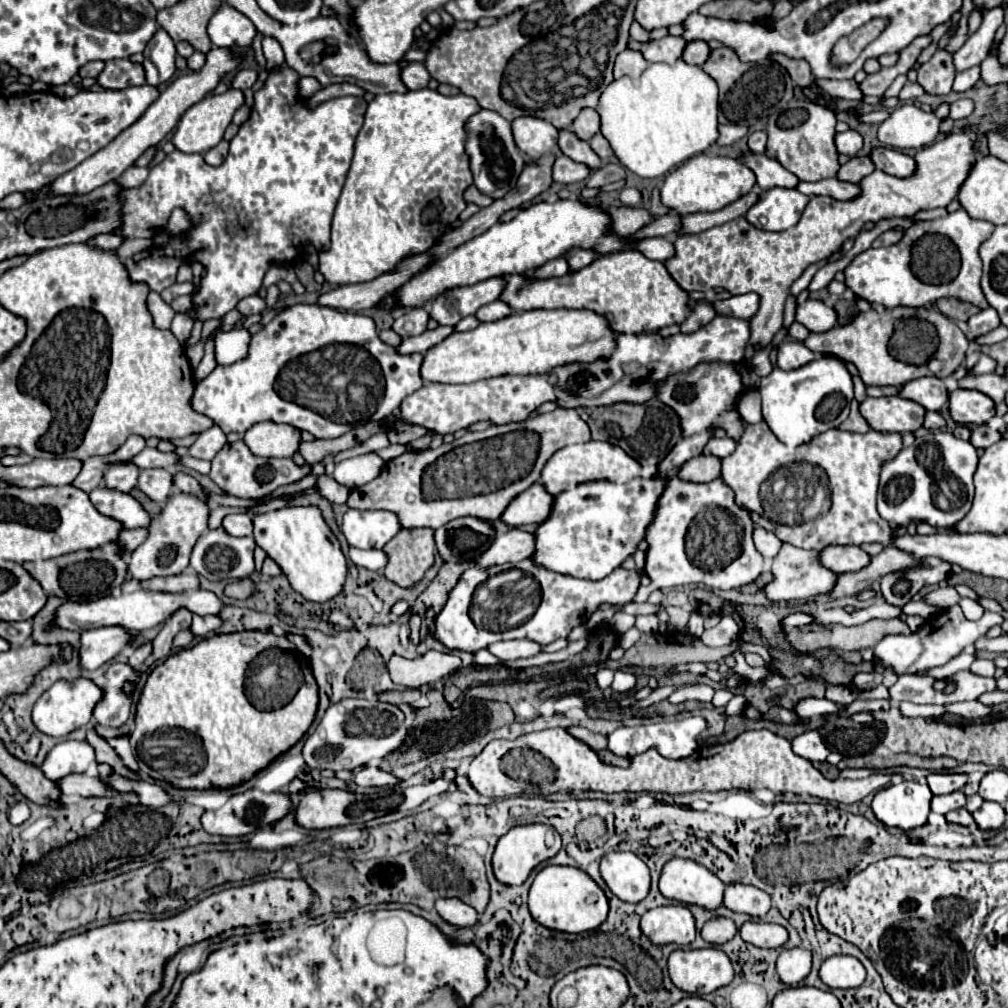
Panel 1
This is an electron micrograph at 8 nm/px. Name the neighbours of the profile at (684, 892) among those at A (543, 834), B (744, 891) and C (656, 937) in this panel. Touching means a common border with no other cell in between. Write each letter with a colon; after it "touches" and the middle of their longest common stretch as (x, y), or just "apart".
A: apart
B: touches (723, 893)
C: touches (682, 903)

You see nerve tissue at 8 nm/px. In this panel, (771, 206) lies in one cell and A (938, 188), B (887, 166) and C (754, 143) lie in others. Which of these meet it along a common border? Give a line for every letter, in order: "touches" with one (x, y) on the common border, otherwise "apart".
A: touches (776, 231)
B: apart
C: apart

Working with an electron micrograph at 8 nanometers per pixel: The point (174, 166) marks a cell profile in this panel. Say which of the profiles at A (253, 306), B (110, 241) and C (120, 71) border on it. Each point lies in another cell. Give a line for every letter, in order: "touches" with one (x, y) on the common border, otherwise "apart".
A: touches (244, 297)
B: touches (120, 233)
C: apart

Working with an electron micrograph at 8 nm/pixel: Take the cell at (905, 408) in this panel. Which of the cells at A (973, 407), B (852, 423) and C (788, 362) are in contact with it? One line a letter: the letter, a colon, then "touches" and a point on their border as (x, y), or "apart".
A: apart
B: touches (863, 417)
C: apart

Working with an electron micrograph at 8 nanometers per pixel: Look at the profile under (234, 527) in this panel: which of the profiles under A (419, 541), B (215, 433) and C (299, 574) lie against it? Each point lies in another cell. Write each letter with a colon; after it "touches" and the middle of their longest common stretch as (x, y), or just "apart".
A: apart
B: apart
C: touches (252, 524)

